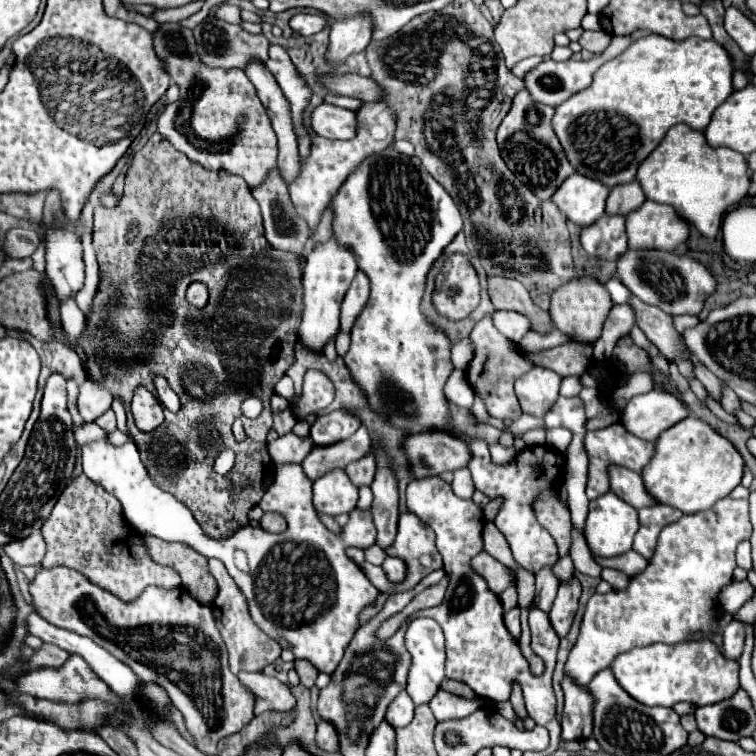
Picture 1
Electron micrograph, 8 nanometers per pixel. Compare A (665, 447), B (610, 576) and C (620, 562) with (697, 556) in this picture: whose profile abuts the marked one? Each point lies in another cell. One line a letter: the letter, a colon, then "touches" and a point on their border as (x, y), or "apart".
A: touches (706, 509)
B: touches (625, 588)
C: touches (641, 571)

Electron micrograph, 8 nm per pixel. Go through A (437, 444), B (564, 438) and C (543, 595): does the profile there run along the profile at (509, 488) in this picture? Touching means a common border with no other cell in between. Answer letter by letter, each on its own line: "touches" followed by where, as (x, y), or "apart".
A: touches (469, 449)
B: touches (552, 450)
C: touches (542, 567)

